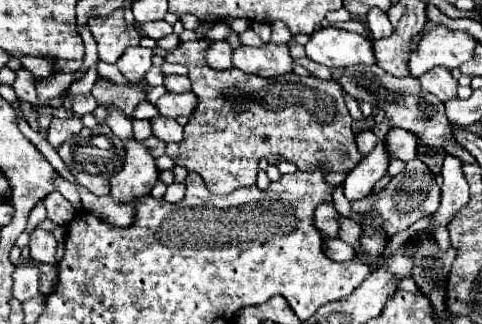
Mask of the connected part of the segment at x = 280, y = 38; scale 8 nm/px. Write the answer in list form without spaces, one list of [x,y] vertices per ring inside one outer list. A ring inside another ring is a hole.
[[[275,21],[275,23],[271,25],[271,29],[273,29],[271,43],[275,43],[275,45],[289,43],[289,39],[291,39],[291,31],[289,31],[289,27],[287,27],[283,21]]]

